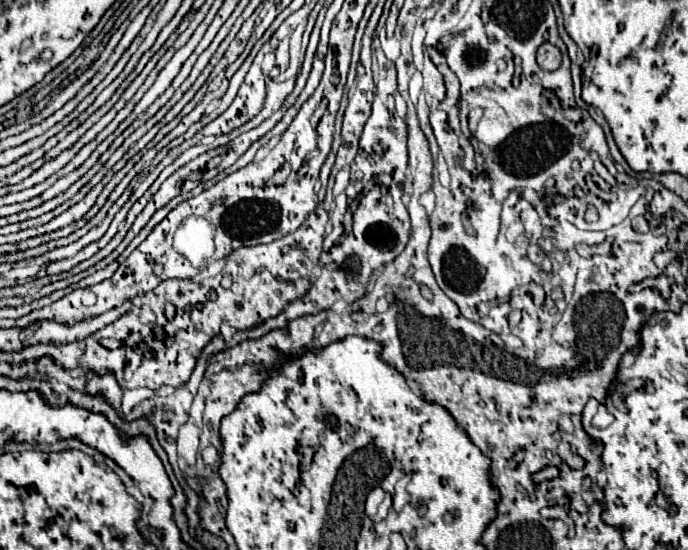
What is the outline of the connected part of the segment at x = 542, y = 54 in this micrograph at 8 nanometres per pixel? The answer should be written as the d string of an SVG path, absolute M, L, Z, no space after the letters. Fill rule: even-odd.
M545 42L539 46L537 50L537 64L543 68L543 70L557 70L561 66L561 52L557 46Z

